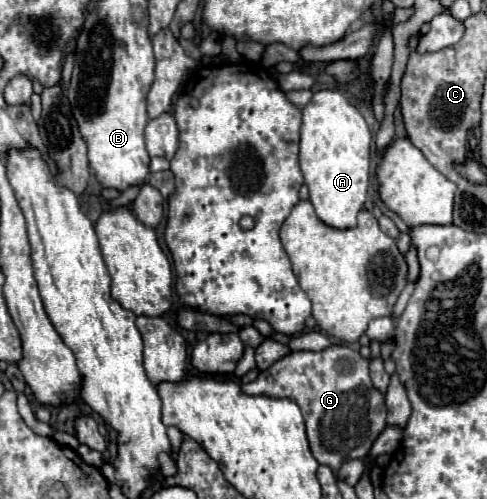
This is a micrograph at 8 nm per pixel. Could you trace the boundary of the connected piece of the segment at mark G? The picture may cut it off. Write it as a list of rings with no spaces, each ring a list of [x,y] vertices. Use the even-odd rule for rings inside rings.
[[[329,345],[323,351],[291,351],[285,357],[281,357],[277,363],[273,363],[269,369],[261,371],[259,377],[253,383],[241,385],[241,389],[247,395],[269,395],[273,399],[293,399],[305,419],[307,425],[307,439],[313,457],[319,465],[327,465],[333,471],[341,467],[341,463],[349,459],[363,459],[377,435],[387,427],[385,423],[385,401],[383,395],[373,387],[369,379],[369,361],[359,355],[359,351],[347,347],[347,345]]]

